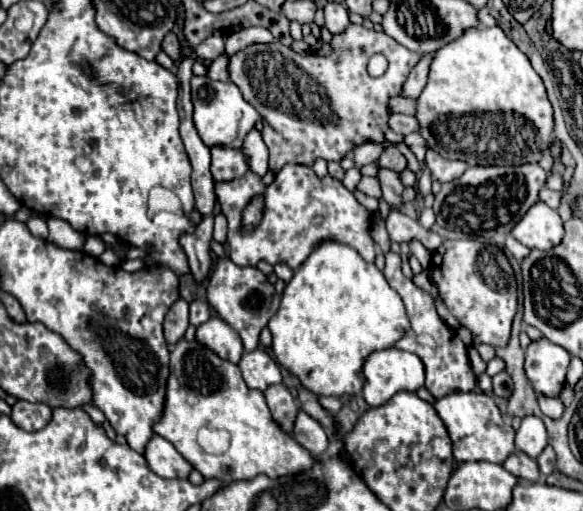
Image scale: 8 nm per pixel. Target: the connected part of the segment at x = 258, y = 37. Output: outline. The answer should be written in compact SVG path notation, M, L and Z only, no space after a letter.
M247 27L243 31L237 31L237 33L225 37L225 47L227 47L225 53L233 55L233 53L237 53L237 51L241 51L241 49L253 45L253 43L273 43L273 41L275 39L273 39L269 29L265 29L265 27Z

